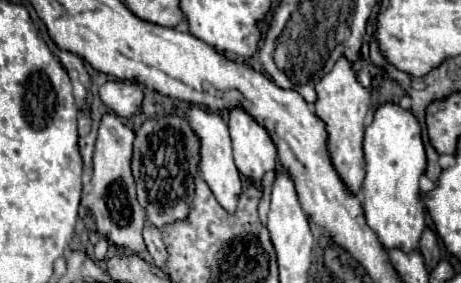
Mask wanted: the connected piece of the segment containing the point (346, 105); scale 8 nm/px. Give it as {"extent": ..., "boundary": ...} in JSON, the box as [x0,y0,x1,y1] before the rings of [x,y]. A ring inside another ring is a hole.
{"extent":[316,56,370,192],"boundary":[[[342,56],[338,58],[336,66],[318,82],[316,88],[316,116],[324,120],[328,130],[328,150],[332,162],[352,192],[358,192],[362,186],[364,174],[364,152],[362,152],[362,138],[364,138],[364,118],[370,106],[370,92],[358,82],[352,64]]]}

